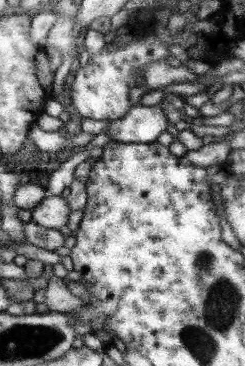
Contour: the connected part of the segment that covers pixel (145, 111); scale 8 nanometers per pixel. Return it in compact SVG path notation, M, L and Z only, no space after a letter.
M138 103L121 118L110 122L104 133L109 133L110 141L144 144L156 141L168 123L160 104L143 107Z

